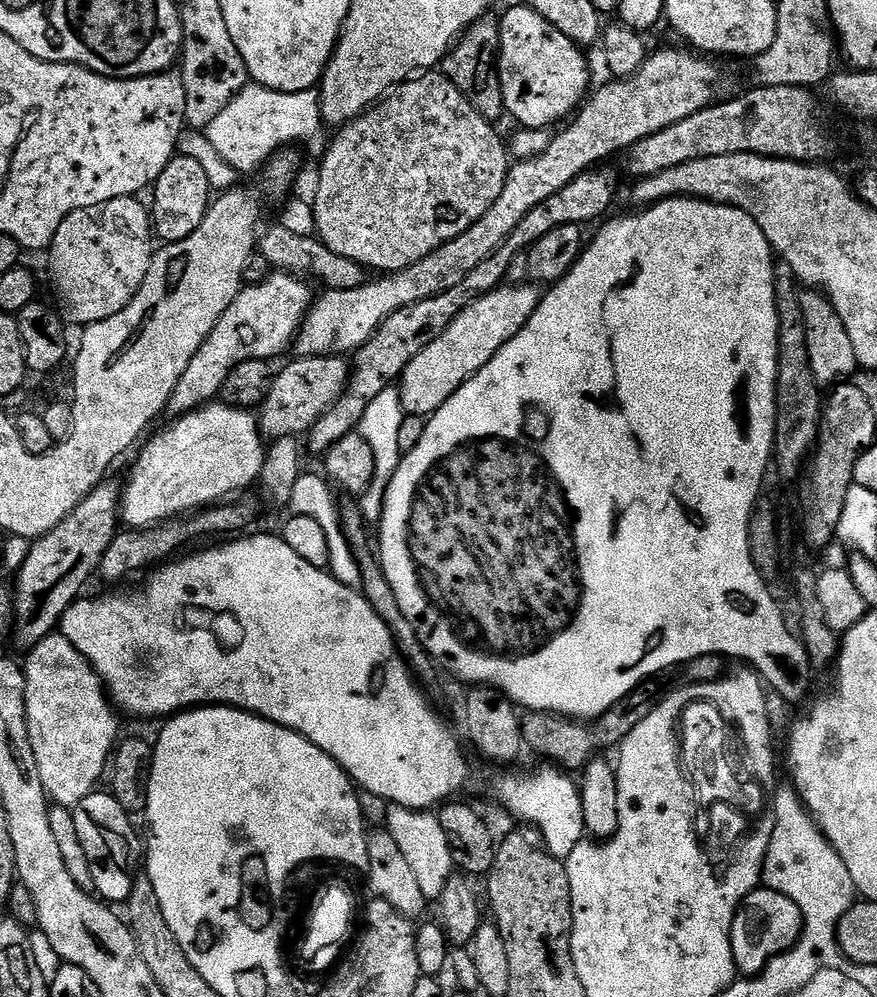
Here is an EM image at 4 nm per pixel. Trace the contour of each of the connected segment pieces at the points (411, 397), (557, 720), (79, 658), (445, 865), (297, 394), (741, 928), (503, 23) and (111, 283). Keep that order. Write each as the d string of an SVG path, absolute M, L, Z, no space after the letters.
M532 282L501 286L461 310L458 318L404 367L398 379L398 391L405 413L427 418L437 412L469 378L490 362L490 358L494 358L494 354L498 354L498 350L502 350L502 346L506 346L506 342L510 342L510 338L514 338L514 334L518 334L518 330L522 330L522 326L526 326L540 304L541 295L541 289Z
M647 680L629 695L623 696L618 703L610 707L593 724L583 724L569 717L548 712L526 712L520 719L521 743L532 746L549 763L568 772L583 769L598 748L618 746L628 736L630 730L649 716L655 708L658 695L653 681Z
M62 634L45 636L27 655L28 661L22 664L24 717L28 723L28 741L34 750L36 769L45 793L53 805L74 806L99 785L96 783L103 772L105 775L106 765L118 740L117 713L91 664Z
M388 804L386 830L397 842L399 850L402 850L426 900L439 901L447 880L454 874L452 847L446 838L446 830L442 830L439 815L419 808L407 808L401 804Z
M333 354L331 356L301 356L292 358L292 361L285 366L284 369L277 371L272 378L272 385L266 394L263 404L258 408L258 419L260 421L260 430L265 437L268 438L296 438L296 435L307 433L312 423L323 412L327 412L328 408L335 402L340 393L344 391L348 385L350 375L350 364L343 355Z
M758 886L742 901L732 923L732 960L737 973L755 978L775 956L788 952L800 939L804 919L794 901L767 886Z
M527 6L510 9L499 17L499 22L500 86L507 115L512 115L521 129L548 130L551 124L559 125L581 107L590 92L588 60L580 53L581 45L566 38L562 30L550 26L542 14Z
M131 196L72 211L58 226L48 256L48 278L61 319L80 328L120 313L141 288L154 255L148 210Z

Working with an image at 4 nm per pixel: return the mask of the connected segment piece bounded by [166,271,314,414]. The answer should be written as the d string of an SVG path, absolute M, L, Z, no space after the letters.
M273 271L260 284L241 287L234 302L230 302L222 318L218 318L214 330L210 330L202 346L198 346L198 350L182 370L182 376L178 378L172 396L168 399L167 411L183 414L215 401L220 395L222 382L226 382L226 374L230 374L234 366L244 360L271 361L272 356L279 352L284 352L287 348L289 351L294 333L314 299L311 287L313 285L307 279L294 276L291 272L277 271Z

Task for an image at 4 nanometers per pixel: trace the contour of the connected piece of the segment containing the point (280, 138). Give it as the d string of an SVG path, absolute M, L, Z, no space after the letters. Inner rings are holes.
M264 85L243 87L205 129L214 150L238 172L259 169L292 142L310 139L322 128L320 94L317 89L296 92L272 91Z

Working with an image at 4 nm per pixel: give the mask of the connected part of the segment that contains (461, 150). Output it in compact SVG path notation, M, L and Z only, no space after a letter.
M420 74L415 78L409 78L403 84L397 84L381 99L372 105L367 112L349 120L339 129L340 132L332 140L332 145L324 152L324 161L320 164L320 177L316 180L316 197L311 197L310 203L314 210L314 222L316 223L315 235L334 254L342 254L342 258L350 258L361 264L364 269L377 268L377 273L401 272L406 266L426 258L434 250L441 248L446 242L458 238L502 194L502 186L508 181L510 167L510 152L500 141L500 136L495 132L493 121L487 120L470 104L462 91L454 82L447 79L443 74Z

